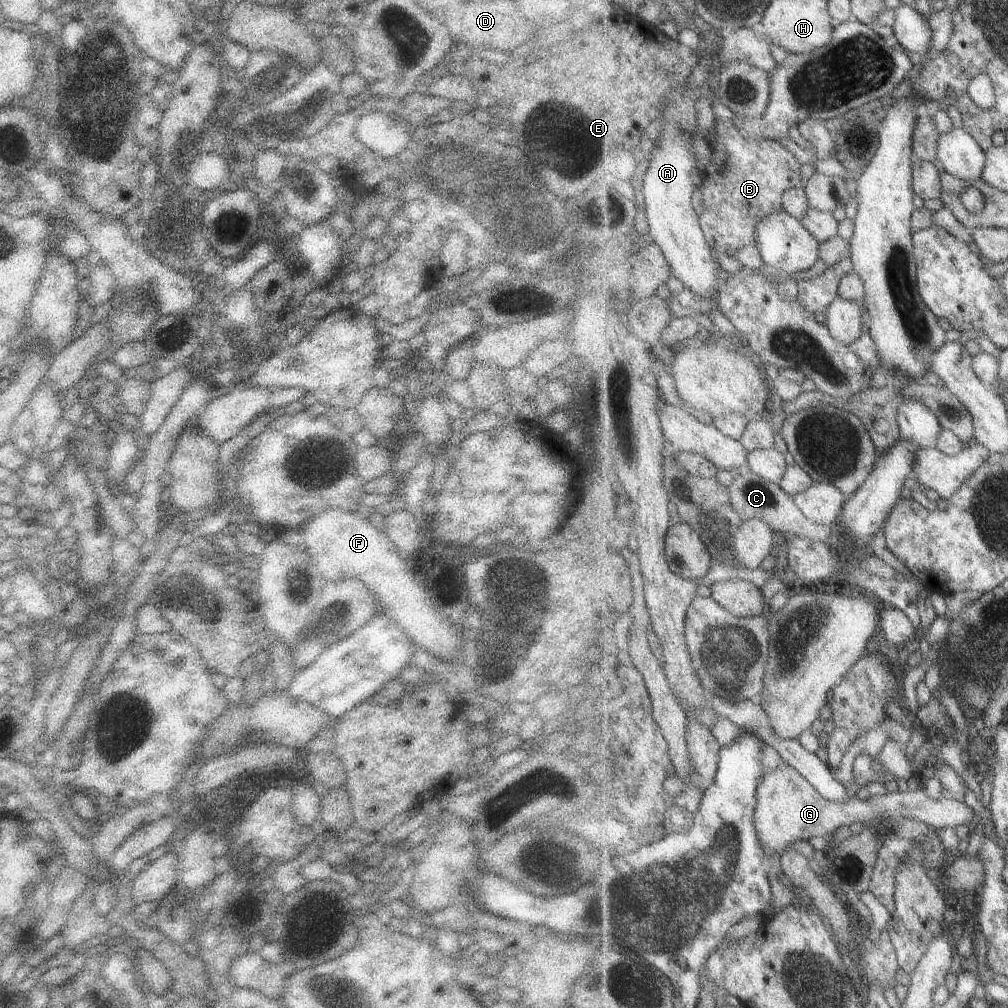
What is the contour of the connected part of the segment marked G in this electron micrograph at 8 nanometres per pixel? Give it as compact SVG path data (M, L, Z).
M785 764L774 770L766 770L759 784L758 806L755 819L757 831L761 837L762 846L767 856L779 853L781 856L790 851L790 846L798 840L812 840L814 836L828 839L839 828L849 827L854 822L881 821L890 817L906 817L927 822L929 825L943 829L944 827L959 827L974 822L974 809L965 801L949 799L945 796L939 799L928 797L923 788L912 786L906 792L886 793L876 795L868 800L854 797L847 803L828 800L796 767Z

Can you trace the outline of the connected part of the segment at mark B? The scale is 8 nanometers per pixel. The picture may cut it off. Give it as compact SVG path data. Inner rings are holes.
M716 119L716 142L712 144L711 165L704 170L706 178L701 189L706 198L706 214L701 217L702 228L713 250L719 251L726 259L734 258L738 251L757 240L759 224L767 216L784 210L782 198L792 187L802 187L802 164L788 150L788 147L774 139L749 139L743 135L741 128L732 120Z

